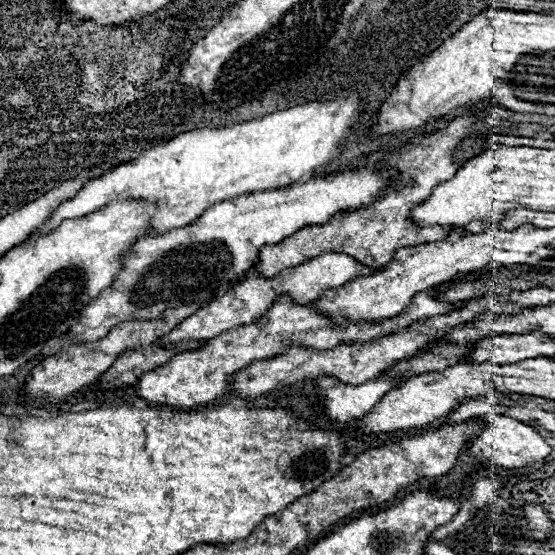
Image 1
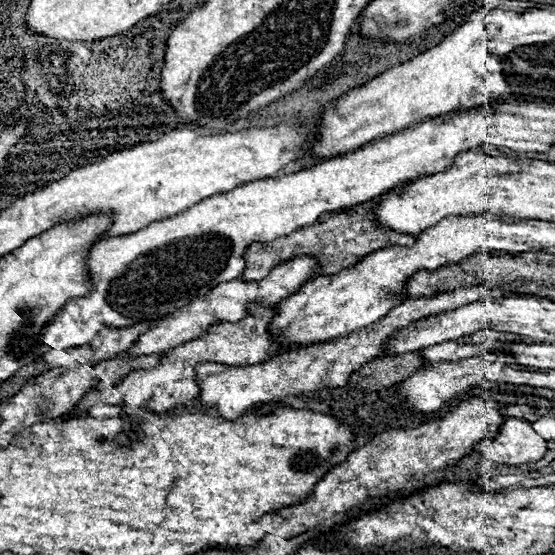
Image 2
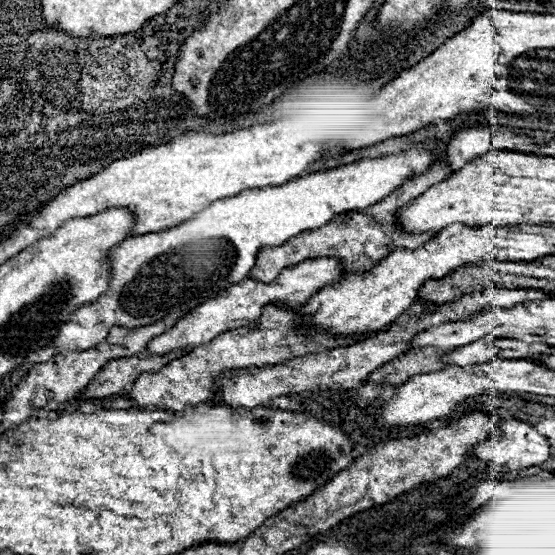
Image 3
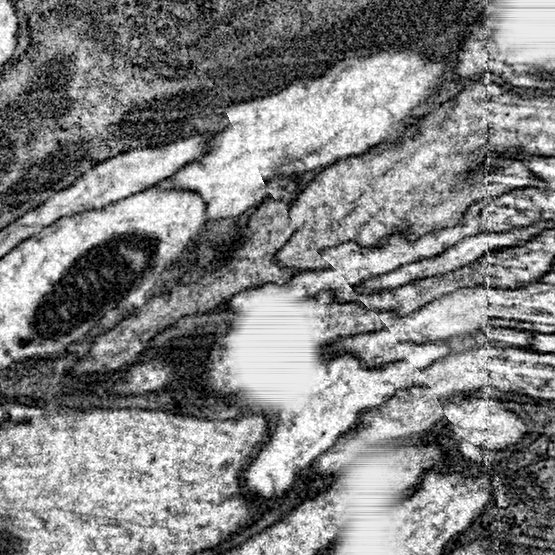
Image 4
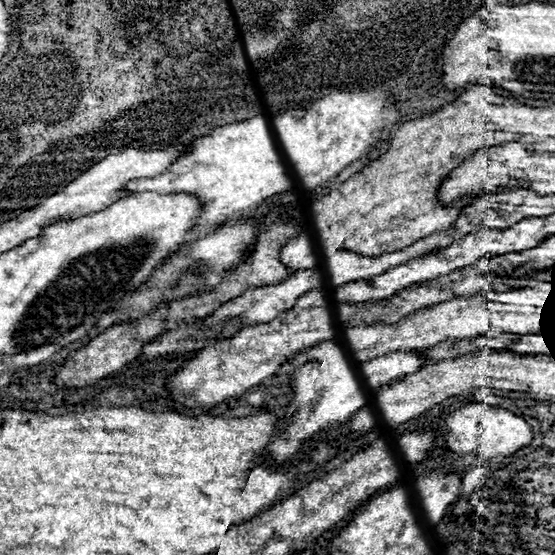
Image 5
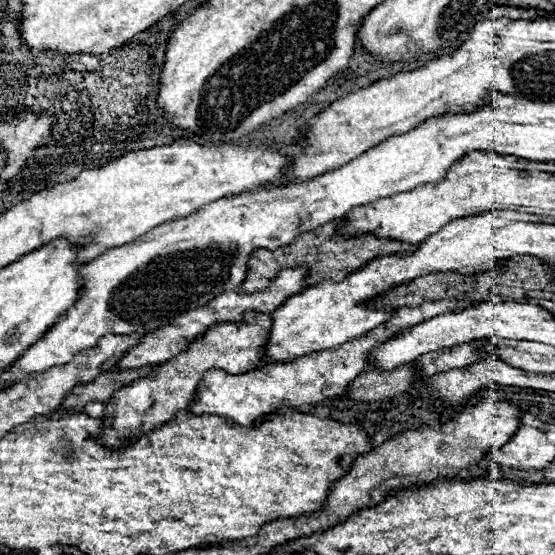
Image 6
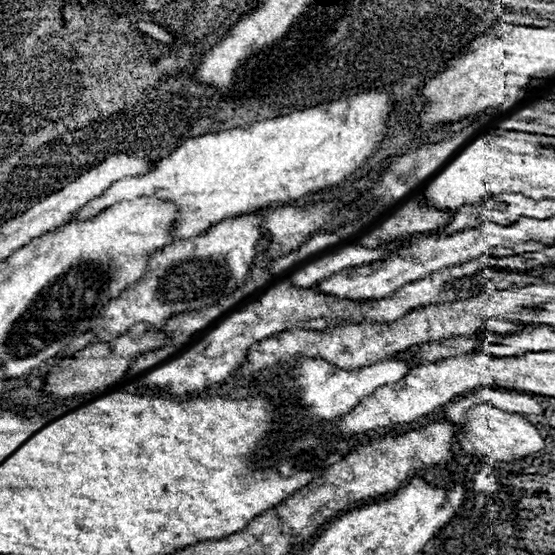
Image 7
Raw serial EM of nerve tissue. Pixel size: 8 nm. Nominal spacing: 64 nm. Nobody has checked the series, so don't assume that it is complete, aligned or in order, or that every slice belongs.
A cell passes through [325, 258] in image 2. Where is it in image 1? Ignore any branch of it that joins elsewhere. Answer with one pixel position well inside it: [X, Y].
[371, 235]

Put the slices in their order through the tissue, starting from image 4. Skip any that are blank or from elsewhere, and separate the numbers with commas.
4, 5, 7, 1, 3, 2, 6

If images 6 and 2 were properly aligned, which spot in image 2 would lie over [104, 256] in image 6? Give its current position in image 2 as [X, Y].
[97, 251]

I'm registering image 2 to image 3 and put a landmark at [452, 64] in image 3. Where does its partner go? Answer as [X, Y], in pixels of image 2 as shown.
[445, 59]

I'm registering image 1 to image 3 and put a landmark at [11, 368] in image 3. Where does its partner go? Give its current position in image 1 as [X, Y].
[11, 368]

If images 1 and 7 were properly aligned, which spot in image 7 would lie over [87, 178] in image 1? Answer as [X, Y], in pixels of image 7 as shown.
[91, 184]

